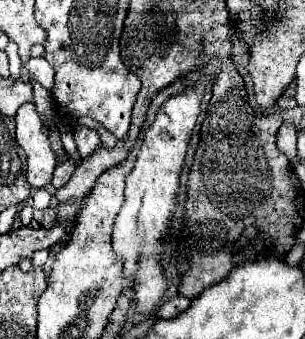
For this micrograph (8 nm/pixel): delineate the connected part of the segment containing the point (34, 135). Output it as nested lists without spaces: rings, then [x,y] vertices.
[[[24,103],[16,117],[16,139],[28,157],[28,183],[32,187],[44,187],[50,183],[58,165],[58,155],[50,147],[50,129],[36,113],[34,103]]]

